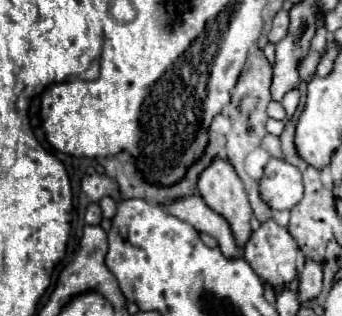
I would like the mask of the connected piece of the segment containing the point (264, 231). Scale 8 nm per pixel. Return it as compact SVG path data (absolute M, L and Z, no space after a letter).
M267 220L261 224L259 230L253 232L253 236L249 238L249 244L245 246L245 260L249 262L249 266L257 272L257 276L275 290L275 294L279 296L283 292L283 288L295 280L297 276L297 242L293 240L293 236L289 236L289 232L285 228L281 228L275 220Z

